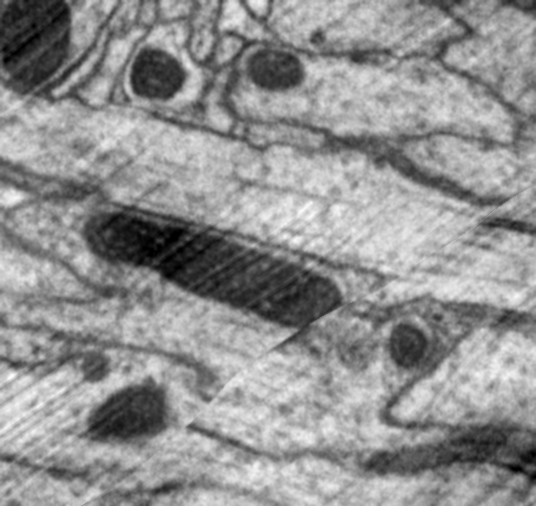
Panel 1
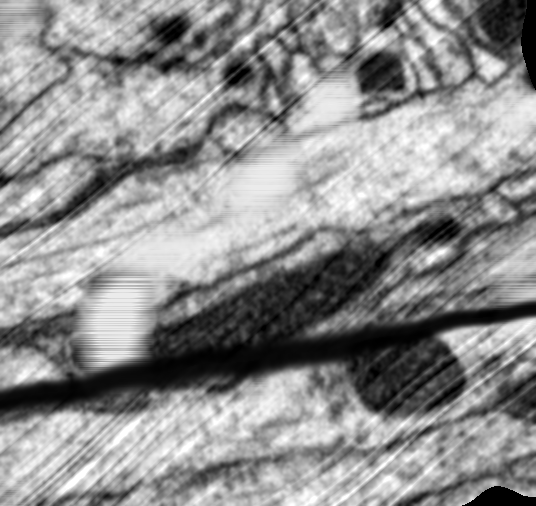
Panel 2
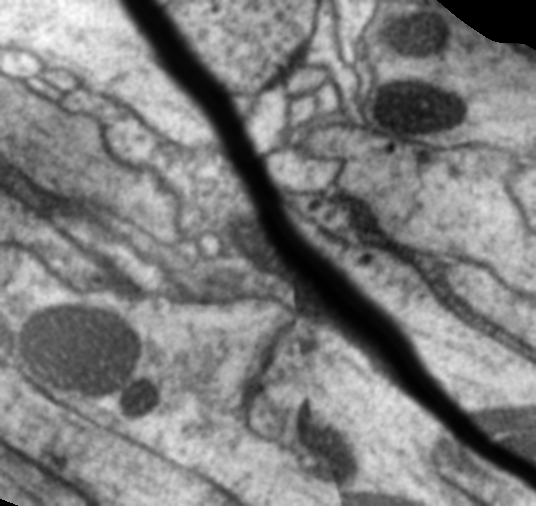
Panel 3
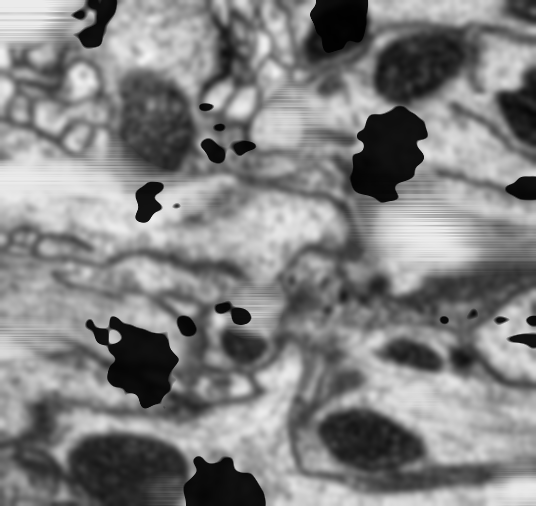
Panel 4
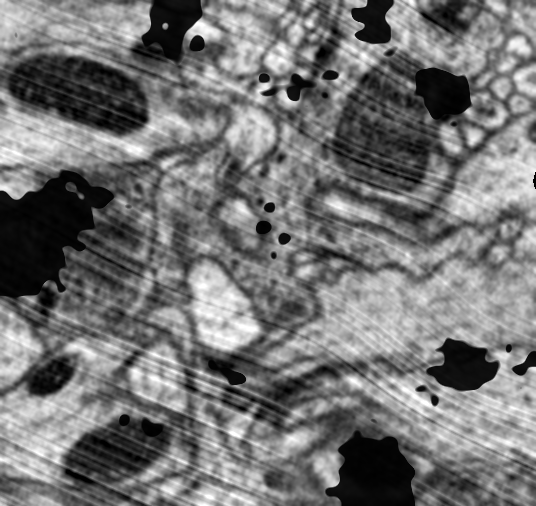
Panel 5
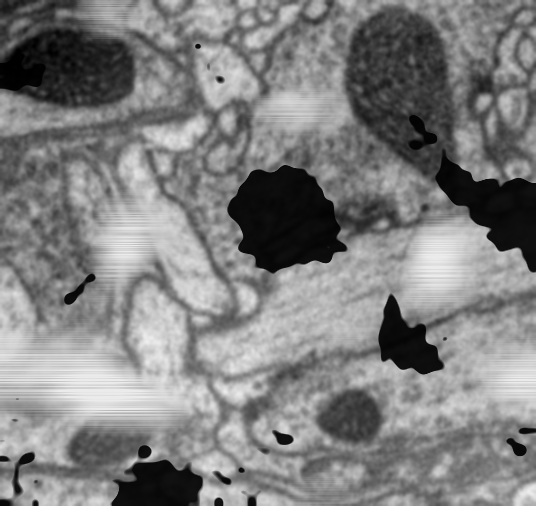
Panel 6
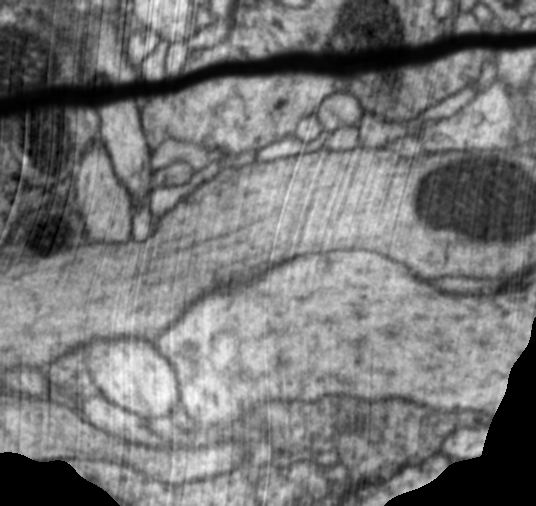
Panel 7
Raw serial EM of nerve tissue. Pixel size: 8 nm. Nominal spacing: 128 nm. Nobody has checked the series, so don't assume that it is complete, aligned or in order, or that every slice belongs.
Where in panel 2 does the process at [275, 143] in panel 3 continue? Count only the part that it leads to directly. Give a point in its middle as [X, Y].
[378, 70]

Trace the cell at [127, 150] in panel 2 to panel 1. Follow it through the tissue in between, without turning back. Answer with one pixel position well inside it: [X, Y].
[378, 97]

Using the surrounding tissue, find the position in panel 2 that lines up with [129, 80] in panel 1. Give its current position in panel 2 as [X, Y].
[404, 70]

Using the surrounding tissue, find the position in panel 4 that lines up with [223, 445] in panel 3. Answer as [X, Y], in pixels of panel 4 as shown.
[285, 496]

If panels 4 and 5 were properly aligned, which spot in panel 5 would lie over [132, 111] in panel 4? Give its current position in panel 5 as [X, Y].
[398, 111]

